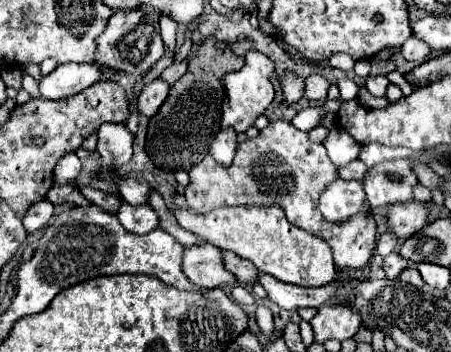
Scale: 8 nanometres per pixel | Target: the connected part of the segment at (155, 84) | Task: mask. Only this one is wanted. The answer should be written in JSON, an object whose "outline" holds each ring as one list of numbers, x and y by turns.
{"outline":[[160,77,154,79,152,83,148,83,148,85,142,89,140,97,138,97,138,107,140,107,140,111,142,111,146,117,156,115,156,111,160,109,160,105,166,100,169,90,170,86,168,83,164,83]]}

